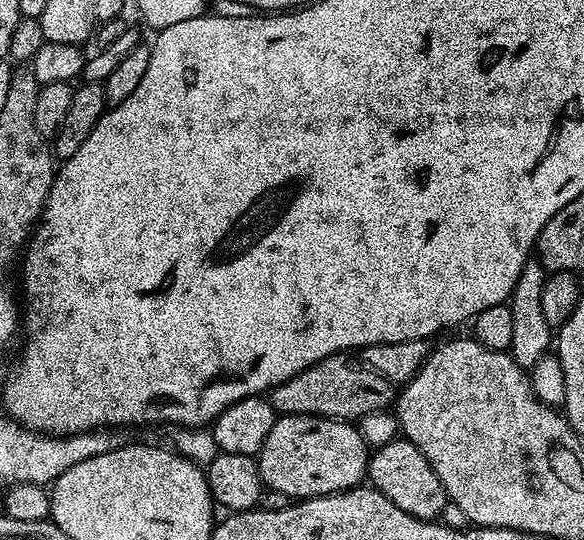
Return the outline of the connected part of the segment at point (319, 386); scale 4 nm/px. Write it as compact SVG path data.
M345 353L333 354L284 380L269 391L268 401L275 415L315 414L321 418L357 420L368 412L390 410L396 402L395 383L389 382L380 372L368 368L361 360Z

